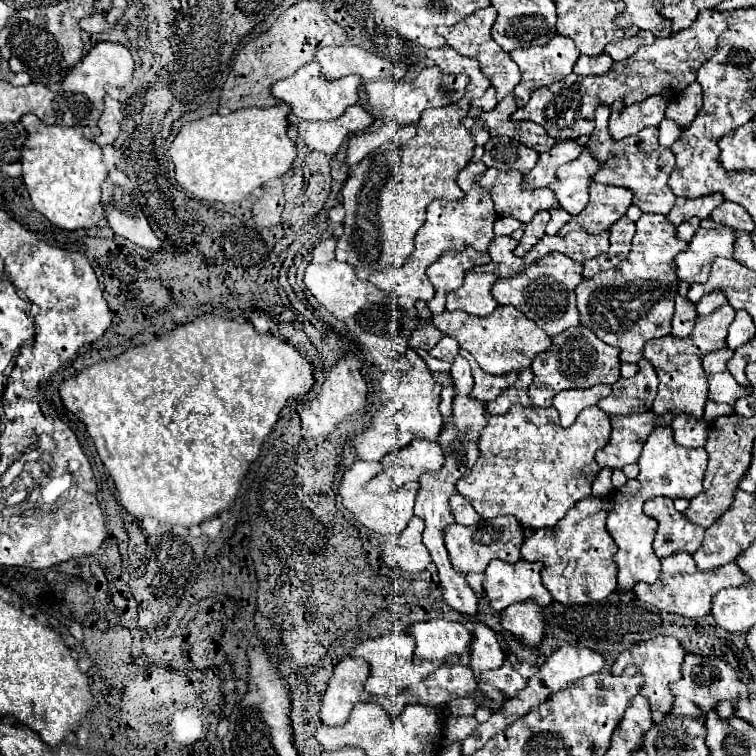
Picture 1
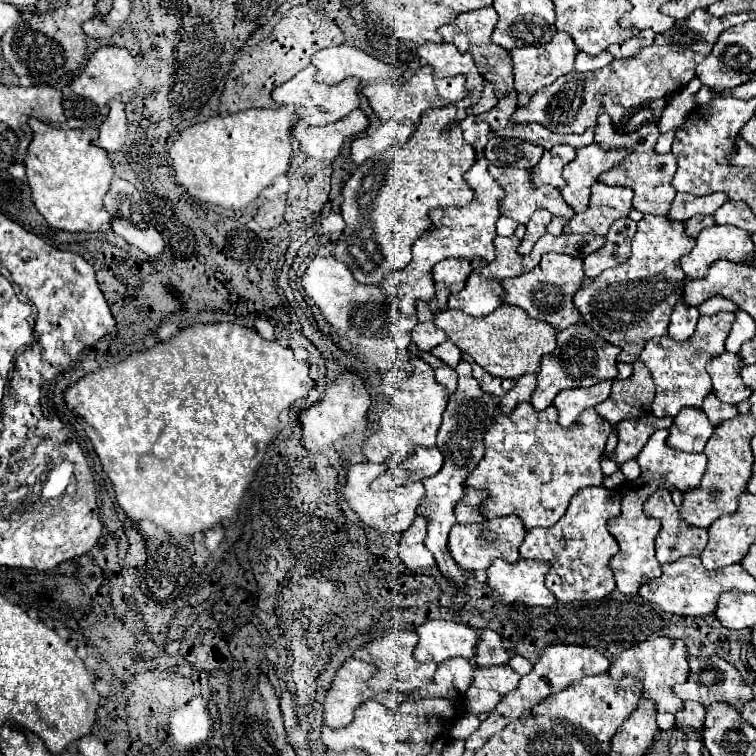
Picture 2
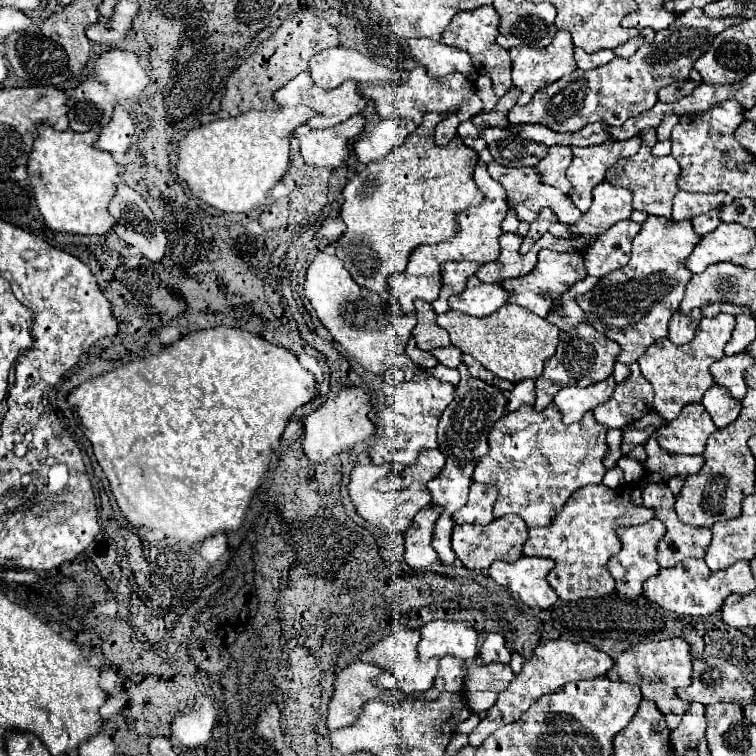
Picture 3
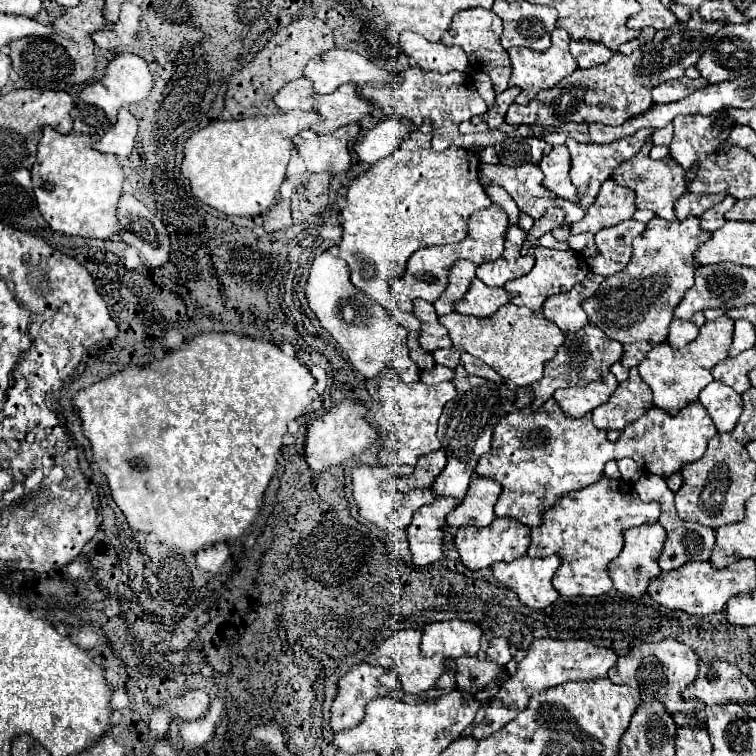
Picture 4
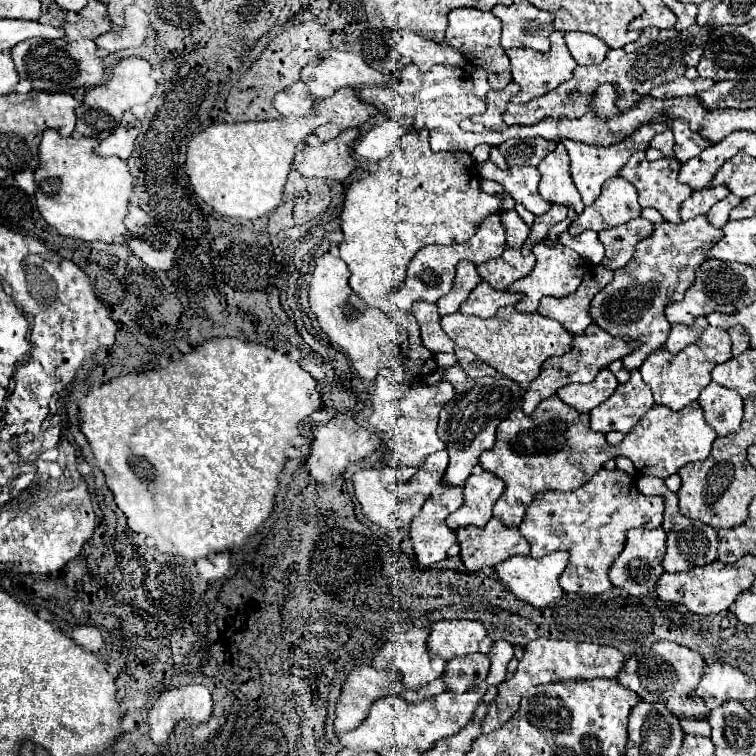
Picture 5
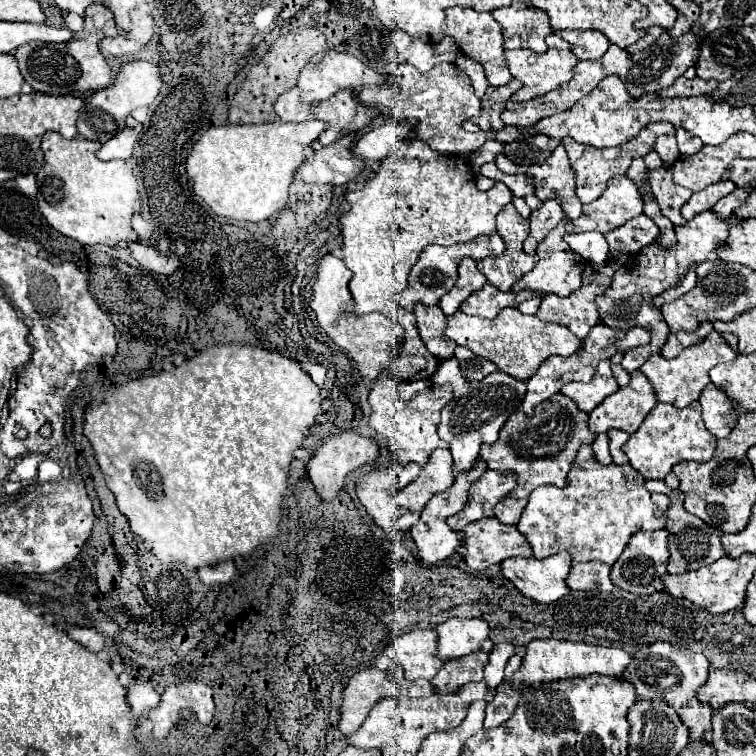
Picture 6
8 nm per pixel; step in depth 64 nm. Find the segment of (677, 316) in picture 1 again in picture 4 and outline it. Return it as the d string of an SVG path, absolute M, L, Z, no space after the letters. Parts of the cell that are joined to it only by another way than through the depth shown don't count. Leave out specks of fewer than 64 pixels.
M672 320L670 324L670 334L668 334L668 344L672 348L684 348L688 342L692 342L698 336L698 326L694 322L686 320Z

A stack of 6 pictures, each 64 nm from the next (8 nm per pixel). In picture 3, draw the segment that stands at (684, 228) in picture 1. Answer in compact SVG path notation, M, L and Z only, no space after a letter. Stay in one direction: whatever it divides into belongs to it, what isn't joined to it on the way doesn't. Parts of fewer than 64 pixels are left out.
M718 206L718 208L714 208L714 210L706 212L706 214L700 214L700 216L692 218L692 224L694 224L694 228L696 228L696 232L698 232L700 236L716 230L716 228L722 224L720 218L718 218L718 214L716 214L716 212L720 212L720 210L722 210L722 206Z

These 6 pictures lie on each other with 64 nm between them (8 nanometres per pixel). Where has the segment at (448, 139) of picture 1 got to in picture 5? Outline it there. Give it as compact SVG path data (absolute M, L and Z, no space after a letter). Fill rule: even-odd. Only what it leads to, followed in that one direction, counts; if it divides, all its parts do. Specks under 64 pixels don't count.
M394 30L392 38L396 42L398 52L416 64L420 72L428 72L434 64L448 64L448 66L460 66L464 62L464 56L456 48L442 48L436 42L428 42L408 30ZM414 132L404 134L400 146L390 152L384 160L380 160L378 170L372 172L368 178L352 182L346 200L344 210L340 214L340 226L344 232L344 242L340 244L340 258L348 264L352 276L350 276L350 288L360 296L360 300L370 308L380 308L386 312L392 320L396 320L400 326L408 330L408 356L404 358L404 368L410 378L424 380L428 378L436 368L434 354L424 348L420 340L420 326L416 318L410 312L402 312L390 302L390 292L404 284L406 268L410 260L416 256L416 252L428 244L460 244L470 240L478 228L482 226L482 220L490 214L500 212L502 196L500 194L488 194L480 190L480 176L478 176L478 164L472 160L470 154L464 152L432 152L428 144L428 132Z

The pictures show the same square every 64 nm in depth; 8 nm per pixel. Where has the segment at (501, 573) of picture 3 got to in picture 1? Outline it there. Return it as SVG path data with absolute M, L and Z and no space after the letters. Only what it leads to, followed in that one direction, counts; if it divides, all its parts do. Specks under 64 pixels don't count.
M492 560L484 572L484 590L490 606L494 610L504 610L514 602L528 602L528 600L536 602L538 606L550 606L552 596L542 584L542 576L540 576L542 566L544 564L540 562L526 562L526 560L518 560L516 564L508 564L504 560Z

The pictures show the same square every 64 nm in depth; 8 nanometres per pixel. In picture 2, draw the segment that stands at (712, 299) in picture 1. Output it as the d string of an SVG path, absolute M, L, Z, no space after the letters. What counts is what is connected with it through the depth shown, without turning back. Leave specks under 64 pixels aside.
M708 298L704 304L698 306L698 312L704 316L712 316L716 312L738 312L738 308L736 308L736 304L732 304L732 300Z

